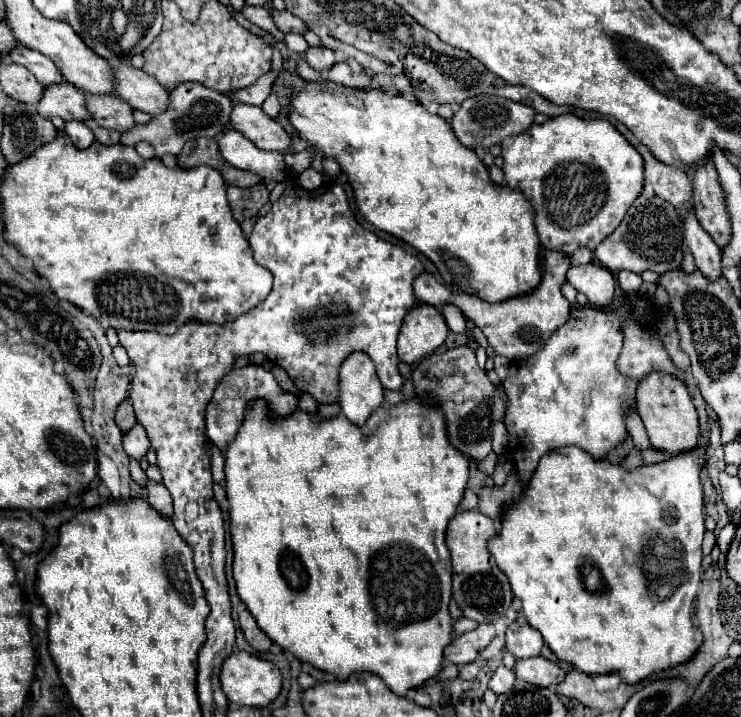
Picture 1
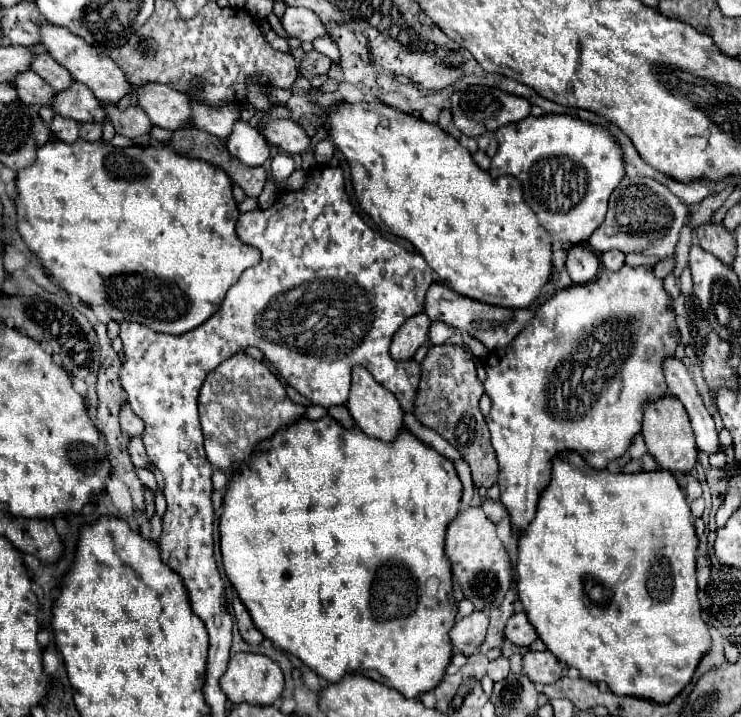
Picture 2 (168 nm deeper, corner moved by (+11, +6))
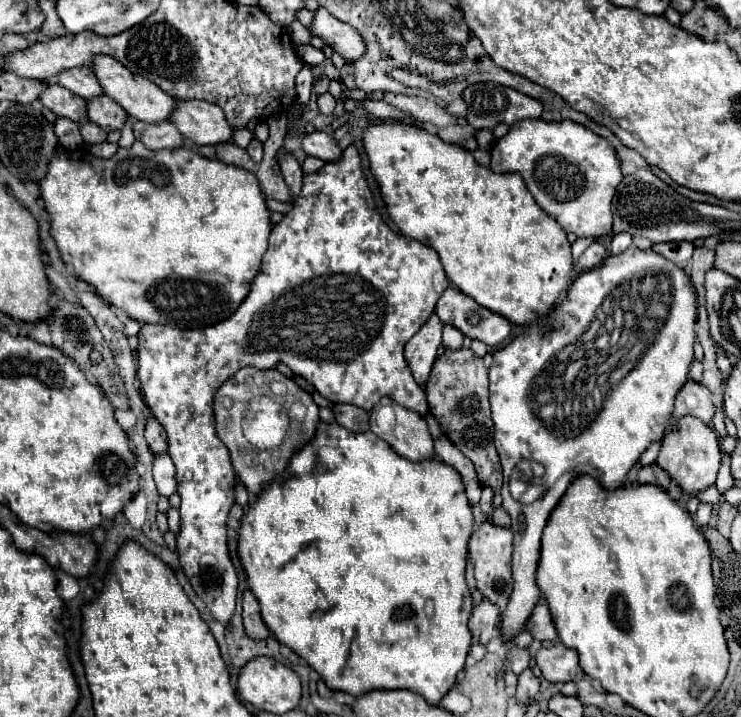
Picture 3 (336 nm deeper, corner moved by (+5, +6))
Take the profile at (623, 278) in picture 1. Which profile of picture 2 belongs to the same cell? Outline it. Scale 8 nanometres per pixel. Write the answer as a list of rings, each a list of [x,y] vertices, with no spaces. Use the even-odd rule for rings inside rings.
[[[609,251],[609,253],[603,253],[601,255],[601,263],[603,263],[603,267],[607,269],[607,271],[619,271],[621,267],[623,267],[623,263],[625,263],[625,255],[621,255],[621,253],[617,253],[617,251]]]

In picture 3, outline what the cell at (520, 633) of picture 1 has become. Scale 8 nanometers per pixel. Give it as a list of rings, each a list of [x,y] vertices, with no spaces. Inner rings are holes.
[[[545,599],[539,601],[539,605],[535,607],[535,613],[531,615],[531,621],[527,623],[527,631],[539,639],[539,641],[553,641],[557,643],[559,637],[557,637],[557,631],[555,631],[555,625],[553,625],[553,617],[551,617],[551,611],[549,611],[549,605]]]

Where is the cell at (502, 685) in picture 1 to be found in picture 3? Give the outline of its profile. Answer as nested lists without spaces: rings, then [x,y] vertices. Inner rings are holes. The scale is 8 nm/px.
[[[513,647],[511,653],[509,653],[509,657],[507,657],[507,667],[509,667],[513,673],[519,675],[523,669],[529,667],[529,661],[531,661],[531,653],[529,653],[527,647],[525,647],[525,649]]]

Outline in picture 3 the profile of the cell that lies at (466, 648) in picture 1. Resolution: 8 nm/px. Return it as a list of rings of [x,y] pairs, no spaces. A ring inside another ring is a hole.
[[[483,599],[479,605],[475,605],[469,617],[469,629],[473,633],[473,639],[485,645],[493,635],[497,635],[499,617],[501,617],[501,611],[495,603]]]

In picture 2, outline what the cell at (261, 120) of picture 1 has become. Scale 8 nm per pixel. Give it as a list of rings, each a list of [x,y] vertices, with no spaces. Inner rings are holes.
[[[269,119],[265,125],[259,125],[259,133],[267,143],[287,153],[303,153],[309,147],[309,137],[291,119]]]

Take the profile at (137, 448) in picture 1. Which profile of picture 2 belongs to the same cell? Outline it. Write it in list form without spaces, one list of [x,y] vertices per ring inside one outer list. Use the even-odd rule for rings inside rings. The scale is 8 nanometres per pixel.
[[[131,437],[131,441],[129,441],[129,457],[131,457],[131,461],[133,461],[133,465],[137,465],[137,467],[149,467],[149,459],[147,459],[147,453],[145,453],[145,447],[143,447],[143,443],[141,443],[141,439],[139,437]]]

